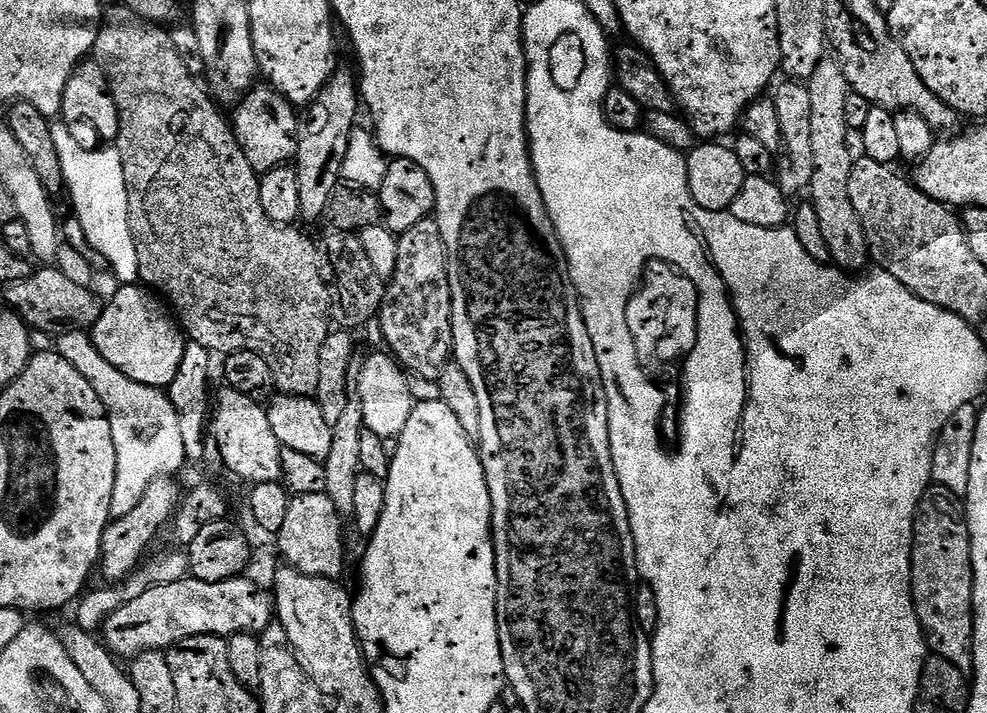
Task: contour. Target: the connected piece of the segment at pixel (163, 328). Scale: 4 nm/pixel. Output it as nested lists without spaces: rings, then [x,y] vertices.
[[[120,286],[106,304],[104,313],[97,318],[96,325],[90,328],[96,353],[111,371],[124,379],[133,380],[144,388],[167,389],[179,370],[185,348],[185,341],[173,321],[155,316],[136,286]]]

